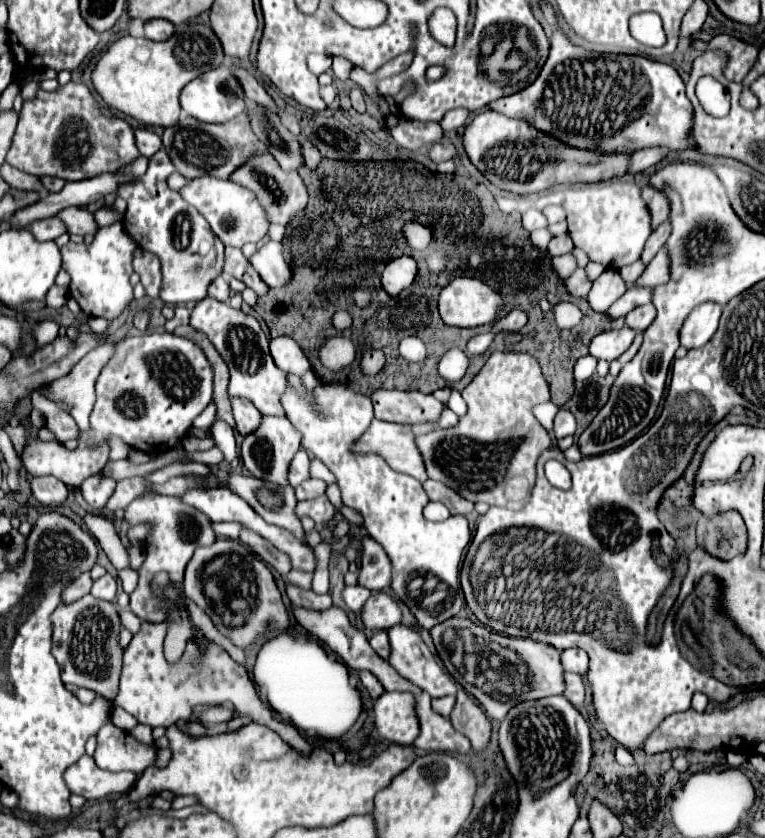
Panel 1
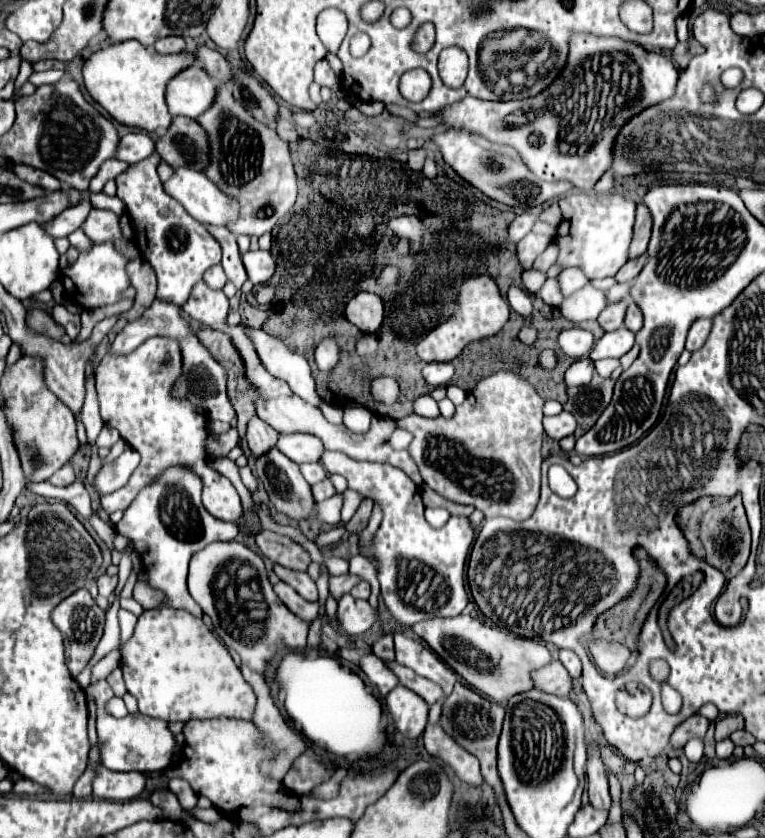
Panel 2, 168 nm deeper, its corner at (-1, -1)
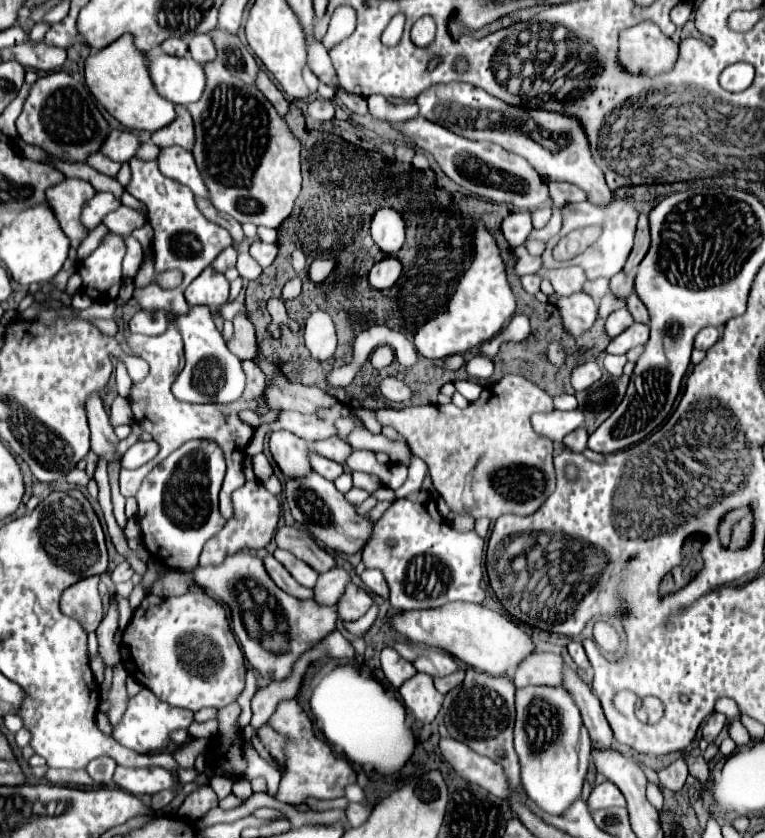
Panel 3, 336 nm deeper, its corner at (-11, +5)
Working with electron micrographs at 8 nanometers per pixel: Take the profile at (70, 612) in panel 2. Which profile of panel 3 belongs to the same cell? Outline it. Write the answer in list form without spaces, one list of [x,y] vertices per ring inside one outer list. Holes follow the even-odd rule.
[[[99,575],[81,579],[79,583],[67,587],[61,597],[61,613],[77,619],[87,631],[95,631],[103,619],[103,603],[97,591]]]

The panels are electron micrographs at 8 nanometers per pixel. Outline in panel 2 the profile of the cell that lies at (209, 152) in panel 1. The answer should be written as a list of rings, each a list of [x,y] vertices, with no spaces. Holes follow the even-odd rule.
[[[173,117],[167,133],[157,141],[155,151],[171,167],[205,171],[209,167],[209,135],[189,117]]]

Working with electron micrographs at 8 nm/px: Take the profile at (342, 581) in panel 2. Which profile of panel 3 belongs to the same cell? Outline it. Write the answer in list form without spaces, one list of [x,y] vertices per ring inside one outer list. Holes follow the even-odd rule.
[[[341,567],[321,573],[313,587],[313,601],[319,605],[335,605],[343,595],[347,583],[349,583],[349,575]]]

